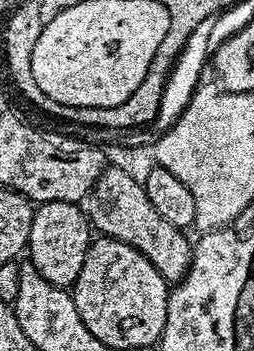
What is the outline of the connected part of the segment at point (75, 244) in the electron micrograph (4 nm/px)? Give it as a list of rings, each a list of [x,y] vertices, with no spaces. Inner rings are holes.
[[[47,202],[46,204],[36,205],[33,210],[31,234],[29,235],[29,246],[27,249],[28,263],[33,264],[35,266],[35,270],[39,270],[39,274],[43,274],[43,278],[47,278],[47,282],[51,282],[60,288],[72,289],[73,284],[79,278],[79,270],[83,270],[83,258],[87,258],[87,250],[91,243],[91,235],[89,236],[89,232],[91,233],[91,225],[81,204],[72,204],[71,202]]]

